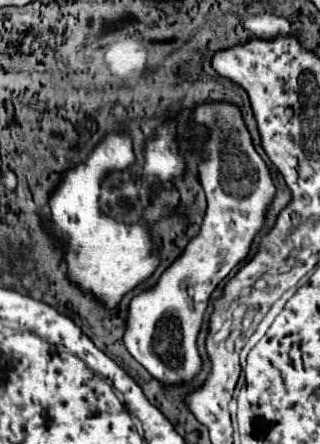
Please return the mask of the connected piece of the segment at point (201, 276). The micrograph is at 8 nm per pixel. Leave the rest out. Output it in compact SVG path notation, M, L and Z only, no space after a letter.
M224 101L196 105L190 123L192 127L200 125L208 129L208 139L196 149L202 155L198 173L208 199L202 231L188 243L184 253L162 273L150 291L130 301L124 333L130 355L164 385L190 383L200 373L202 357L196 339L208 301L218 283L248 257L252 241L264 227L266 211L276 195L270 169L256 153L238 105Z

